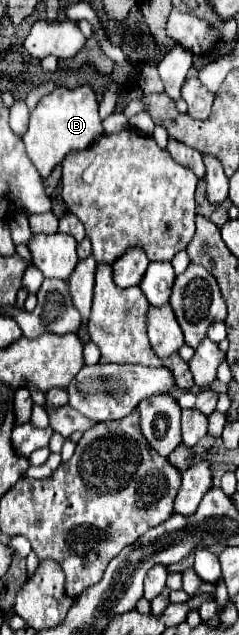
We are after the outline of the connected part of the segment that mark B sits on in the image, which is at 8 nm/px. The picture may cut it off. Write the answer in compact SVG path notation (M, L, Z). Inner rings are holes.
M81 85L75 89L55 87L55 91L45 95L39 101L39 105L31 111L29 129L23 135L23 143L25 143L27 157L37 167L39 175L49 177L53 167L57 163L61 163L69 151L87 149L101 135L103 135L103 127L101 127L101 119L97 115L97 99L95 99L91 87L87 87L87 85Z

